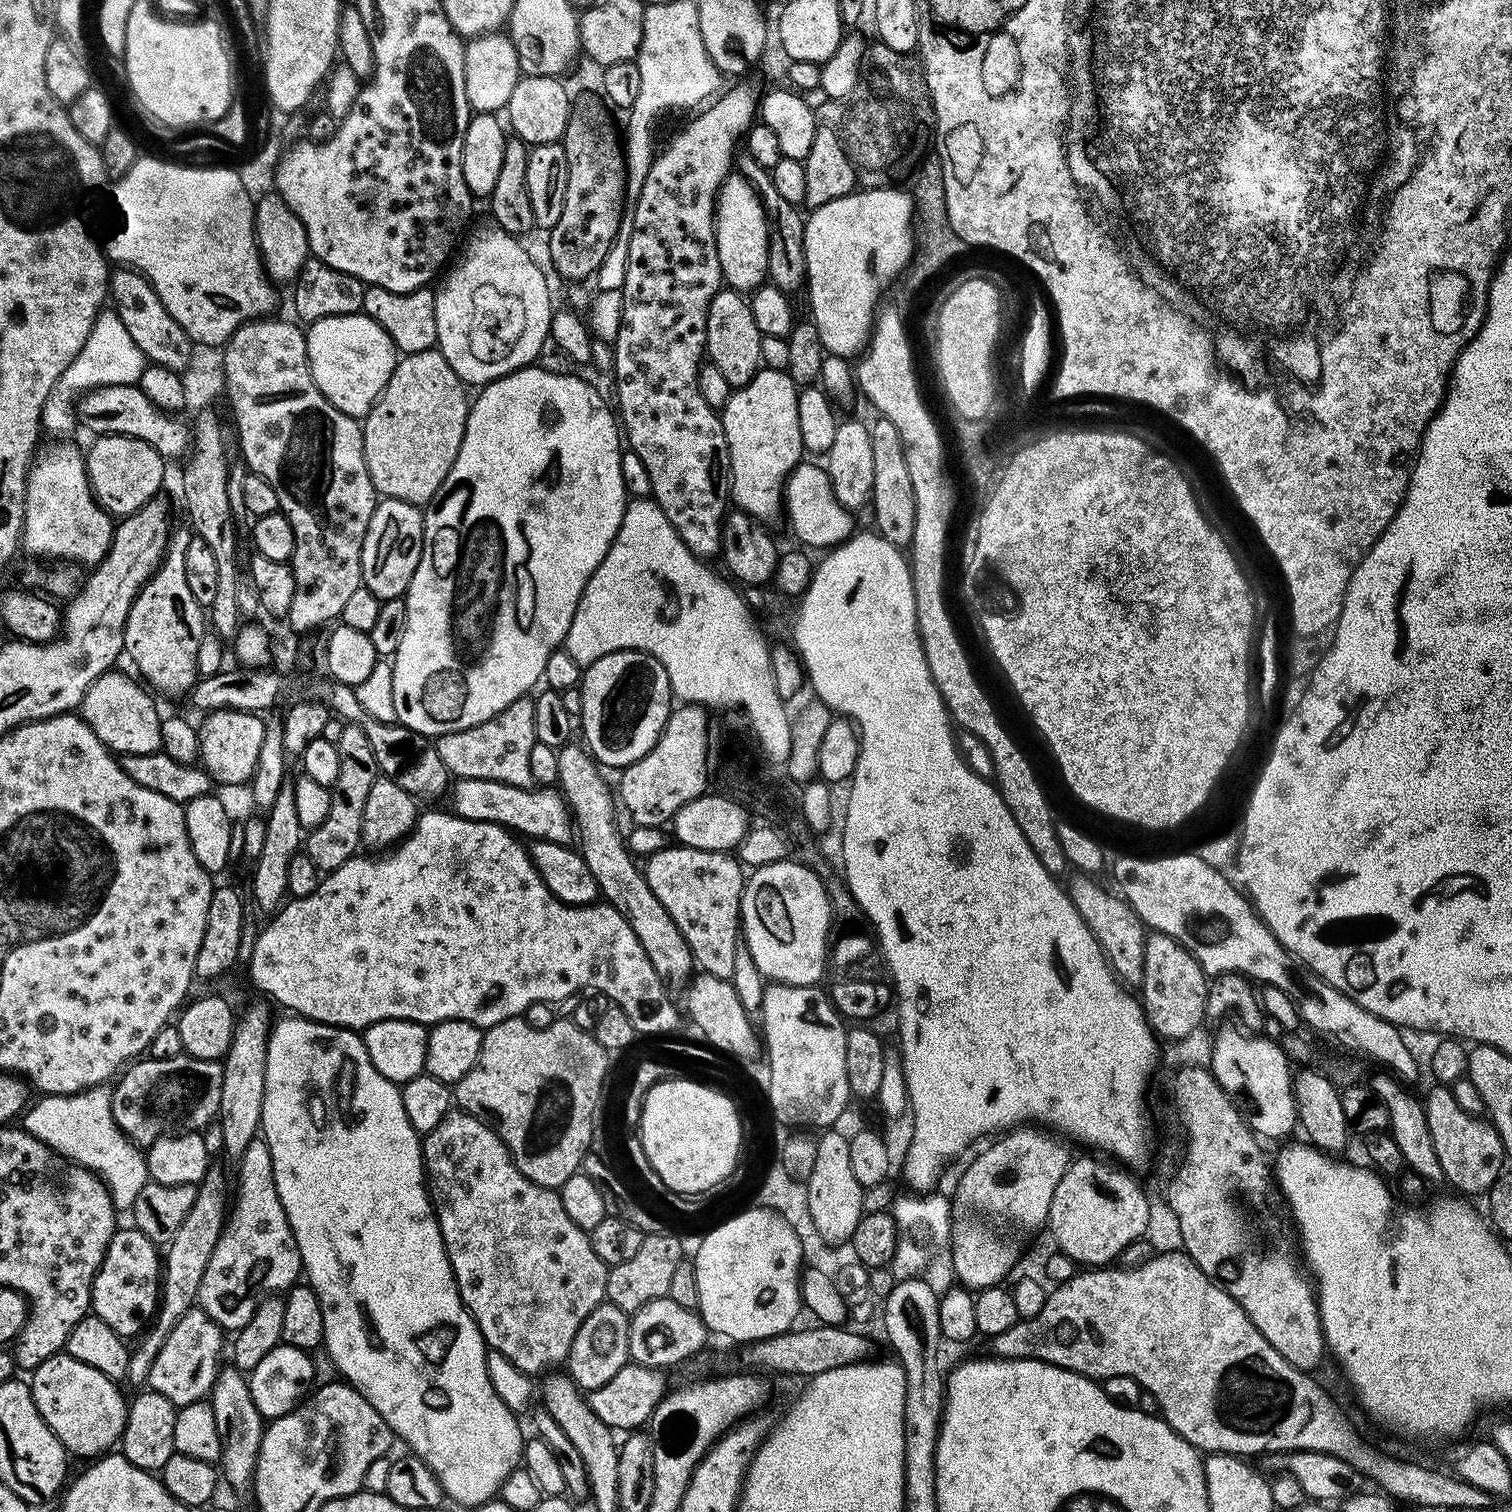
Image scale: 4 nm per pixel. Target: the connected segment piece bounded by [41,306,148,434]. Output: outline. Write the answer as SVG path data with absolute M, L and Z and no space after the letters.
M110 306L102 308L95 318L90 336L78 352L78 357L63 371L46 400L41 418L43 429L52 434L68 433L76 426L74 401L81 394L104 385L137 384L147 367L145 355L135 345L134 338L127 333L126 326L122 325L116 310Z

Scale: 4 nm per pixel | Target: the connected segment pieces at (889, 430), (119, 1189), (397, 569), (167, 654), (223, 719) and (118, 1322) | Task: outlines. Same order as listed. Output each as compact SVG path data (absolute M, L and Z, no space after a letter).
M883 418L877 421L876 425L874 423L871 425L869 434L874 452L874 484L870 499L872 516L876 519L874 528L886 542L897 546L908 546L914 538L916 517L914 487L910 482L906 459L903 458L902 441L894 424Z
M101 1086L76 1092L73 1096L39 1097L38 1106L22 1119L25 1132L38 1138L57 1156L81 1168L89 1168L104 1181L118 1210L131 1210L148 1179L145 1153L116 1125L112 1109L112 1088Z
M381 499L370 518L370 526L366 526L366 538L362 542L360 578L363 587L371 590L381 602L403 597L418 570L423 545L423 511L410 502Z
M184 528L177 532L175 529L169 535L164 559L130 606L124 635L124 652L136 663L143 683L149 689L165 692L168 696L191 693L196 685L198 646L202 646L202 638L206 635L205 609L194 602L194 594L190 594L190 586L186 582L186 546L190 546L193 533Z
M223 708L217 712L207 713L199 721L200 759L205 772L212 777L217 785L244 784L251 781L256 763L258 750L262 750L264 737L264 721L255 712L239 712Z
M135 1226L121 1227L112 1235L106 1258L92 1283L91 1311L102 1318L110 1330L122 1337L131 1338L135 1332L143 1333L146 1325L155 1317L161 1283L162 1256L157 1245Z

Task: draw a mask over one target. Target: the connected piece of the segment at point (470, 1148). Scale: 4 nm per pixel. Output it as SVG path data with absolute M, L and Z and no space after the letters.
M449 1110L442 1118L442 1122L438 1122L438 1126L434 1126L434 1130L430 1130L423 1137L422 1151L424 1153L426 1187L436 1214L436 1221L440 1227L444 1249L456 1279L458 1294L462 1298L466 1310L474 1318L478 1330L484 1336L484 1343L491 1351L502 1354L502 1358L510 1358L510 1362L514 1362L514 1366L518 1366L518 1370L522 1370L533 1378L563 1365L570 1354L574 1334L578 1334L578 1326L582 1326L582 1322L586 1322L586 1318L590 1318L590 1310L594 1310L606 1300L606 1278L609 1267L602 1262L602 1258L598 1258L598 1254L594 1254L591 1235L582 1231L578 1226L574 1226L570 1214L566 1214L566 1210L562 1206L559 1191L554 1188L539 1188L534 1182L530 1182L530 1178L526 1178L526 1174L522 1174L522 1170L516 1168L512 1155L509 1154L507 1146L502 1142L496 1129L489 1124L484 1124L478 1118L474 1118L468 1112Z

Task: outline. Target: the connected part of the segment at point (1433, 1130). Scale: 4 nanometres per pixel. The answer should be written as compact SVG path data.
M1432 1086L1432 1089L1422 1096L1422 1103L1426 1126L1430 1126L1430 1139L1438 1153L1438 1166L1442 1166L1444 1180L1452 1183L1457 1188L1457 1193L1468 1198L1473 1198L1472 1196L1479 1192L1480 1195L1487 1193L1506 1168L1504 1143L1496 1127L1487 1119L1466 1114L1466 1110L1458 1106L1452 1089L1448 1086Z

